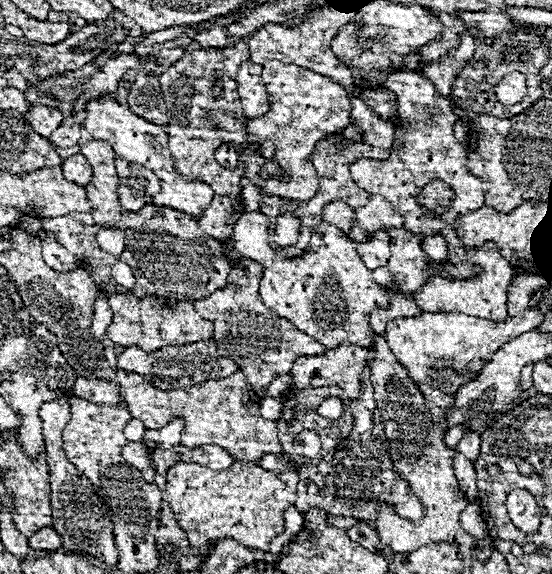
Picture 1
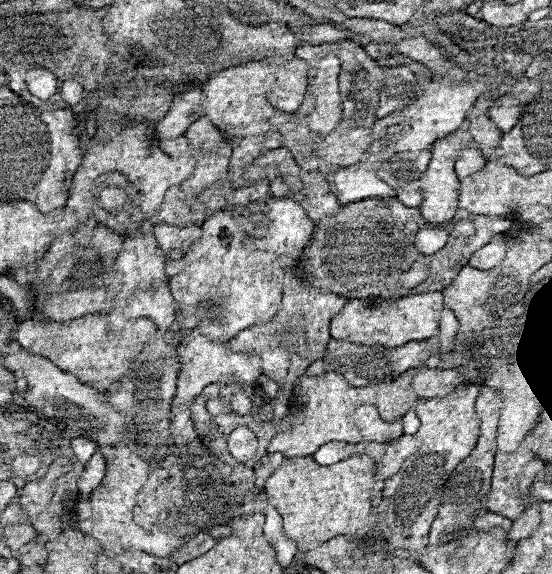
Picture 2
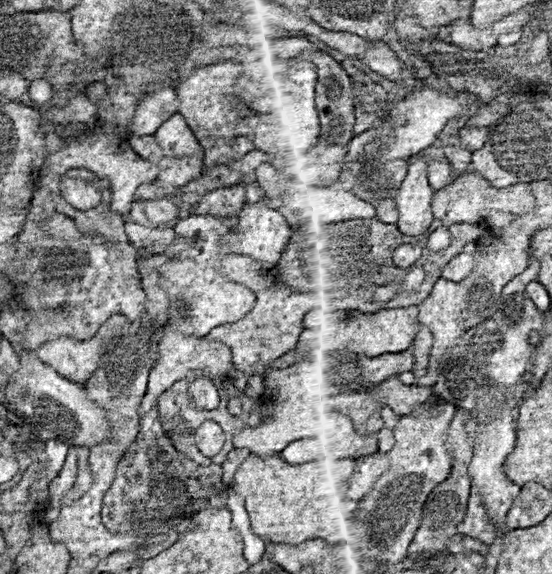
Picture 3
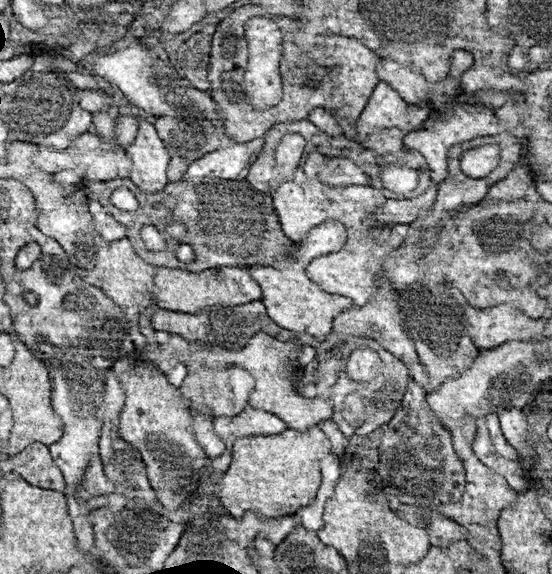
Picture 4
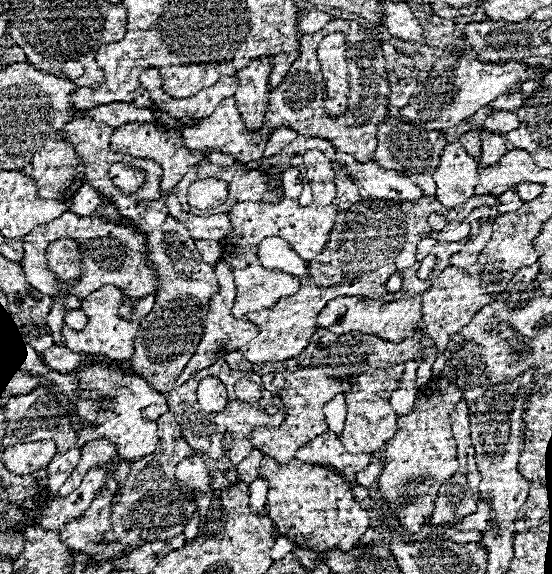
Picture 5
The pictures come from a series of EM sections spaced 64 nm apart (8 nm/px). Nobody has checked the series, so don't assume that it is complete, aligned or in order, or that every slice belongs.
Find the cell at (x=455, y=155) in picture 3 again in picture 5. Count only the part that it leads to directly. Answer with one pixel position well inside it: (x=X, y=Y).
(x=492, y=145)

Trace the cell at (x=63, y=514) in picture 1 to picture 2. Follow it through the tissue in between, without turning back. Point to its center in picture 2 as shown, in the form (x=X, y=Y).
(x=463, y=499)

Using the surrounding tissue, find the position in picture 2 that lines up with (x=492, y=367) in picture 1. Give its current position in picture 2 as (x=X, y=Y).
(x=57, y=377)

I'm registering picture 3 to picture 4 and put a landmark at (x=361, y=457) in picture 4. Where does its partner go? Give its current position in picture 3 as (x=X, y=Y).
(x=204, y=487)

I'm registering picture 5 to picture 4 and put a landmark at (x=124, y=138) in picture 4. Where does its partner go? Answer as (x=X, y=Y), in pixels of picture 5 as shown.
(x=476, y=156)

